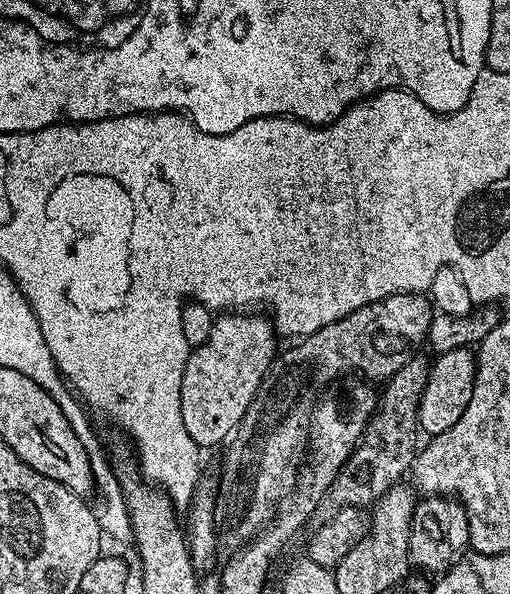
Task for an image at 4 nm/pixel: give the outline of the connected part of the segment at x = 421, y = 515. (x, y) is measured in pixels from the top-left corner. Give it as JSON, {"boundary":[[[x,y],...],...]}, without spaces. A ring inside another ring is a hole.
{"boundary":[[[430,495],[422,500],[415,504],[412,523],[408,531],[410,563],[415,570],[421,571],[423,574],[441,575],[447,573],[460,558],[465,557],[470,549],[468,515],[462,502],[457,499]]]}

